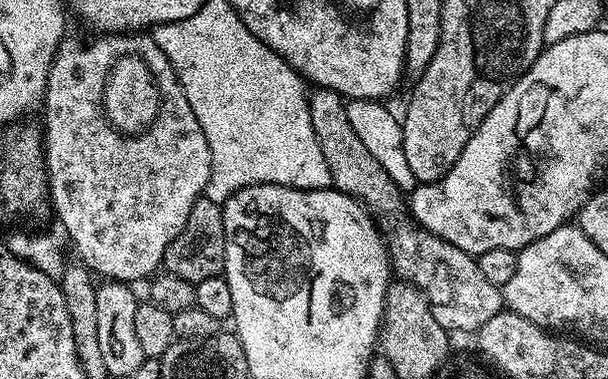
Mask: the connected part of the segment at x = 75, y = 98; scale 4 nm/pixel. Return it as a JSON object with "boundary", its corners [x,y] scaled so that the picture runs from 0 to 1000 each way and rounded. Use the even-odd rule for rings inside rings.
{"boundary":[[[164,90],[151,103],[158,106],[100,106],[72,232],[69,356],[82,549],[92,557],[95,588],[109,596],[117,652],[125,652],[130,694],[140,697],[146,718],[184,744],[242,741],[268,699],[280,639],[299,617],[319,533],[336,517],[345,480],[345,385],[326,311],[319,311],[319,290],[313,290],[313,269],[306,269],[289,190],[248,90]],[[214,135],[232,137],[266,256],[257,317],[229,354],[192,346],[171,296],[176,185],[197,137]]]}

